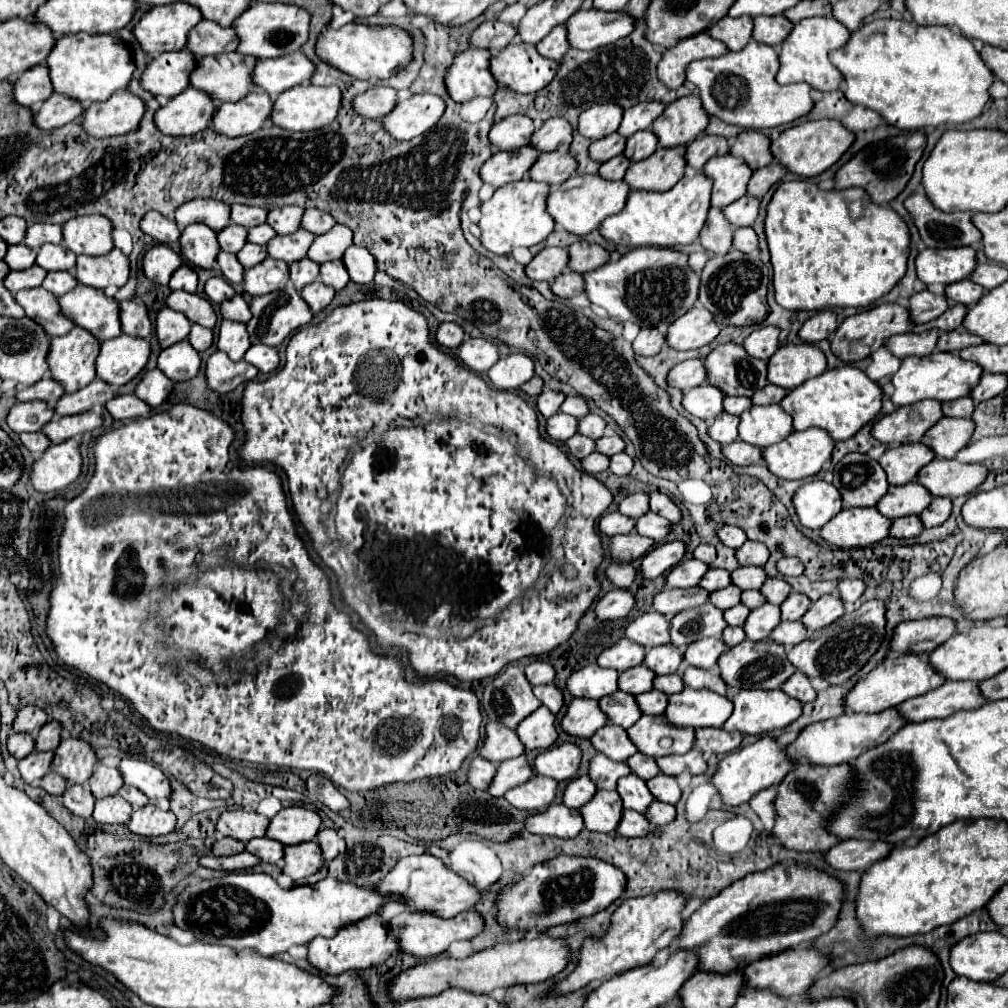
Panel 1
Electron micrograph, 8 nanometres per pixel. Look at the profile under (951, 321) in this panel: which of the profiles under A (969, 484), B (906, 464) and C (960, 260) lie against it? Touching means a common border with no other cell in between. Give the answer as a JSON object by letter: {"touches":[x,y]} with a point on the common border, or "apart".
{"A":"apart","B":"apart","C":"apart"}

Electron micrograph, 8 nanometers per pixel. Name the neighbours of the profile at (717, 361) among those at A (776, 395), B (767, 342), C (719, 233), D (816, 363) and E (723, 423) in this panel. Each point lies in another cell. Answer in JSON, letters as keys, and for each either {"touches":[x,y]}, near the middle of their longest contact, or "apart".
{"A":{"touches":[759,389]},"B":{"touches":[752,355]},"C":"apart","D":{"touches":[767,372]},"E":"apart"}

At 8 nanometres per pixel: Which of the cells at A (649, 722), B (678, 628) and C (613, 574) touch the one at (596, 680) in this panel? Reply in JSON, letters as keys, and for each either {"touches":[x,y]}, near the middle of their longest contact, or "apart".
{"A":"apart","B":"apart","C":"apart"}

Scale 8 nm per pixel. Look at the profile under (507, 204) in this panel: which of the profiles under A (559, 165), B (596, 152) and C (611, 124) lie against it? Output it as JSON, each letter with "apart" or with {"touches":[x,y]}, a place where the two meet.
{"A":{"touches":[540,181]},"B":"apart","C":"apart"}

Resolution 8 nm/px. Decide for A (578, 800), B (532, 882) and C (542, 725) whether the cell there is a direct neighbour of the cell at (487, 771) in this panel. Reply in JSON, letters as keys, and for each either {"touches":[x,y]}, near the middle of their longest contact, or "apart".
{"A":"apart","B":"apart","C":"apart"}

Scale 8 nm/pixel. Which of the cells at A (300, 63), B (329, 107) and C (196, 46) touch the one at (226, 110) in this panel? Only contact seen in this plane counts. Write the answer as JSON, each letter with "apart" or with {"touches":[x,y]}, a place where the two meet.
{"A":{"touches":[267,93]},"B":{"touches":[271,110]},"C":"apart"}

